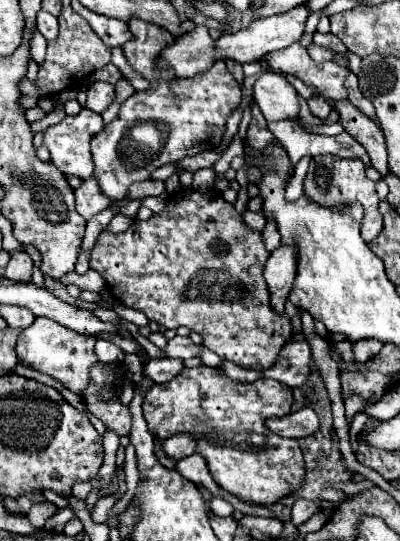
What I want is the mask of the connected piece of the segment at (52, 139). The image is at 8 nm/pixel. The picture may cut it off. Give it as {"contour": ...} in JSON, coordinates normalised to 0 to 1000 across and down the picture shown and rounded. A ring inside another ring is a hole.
{"contour":[[[205,200],[200,211],[190,214],[165,214],[155,226],[125,233],[110,240],[110,262],[105,270],[120,274],[125,281],[125,299],[160,322],[160,325],[195,325],[200,333],[215,333],[235,318],[235,299],[225,285],[225,259],[235,248],[245,248],[260,237],[250,211]]]}

